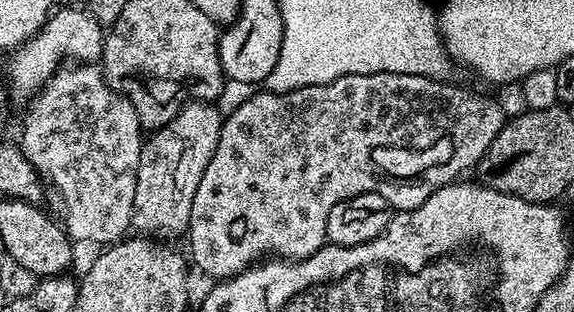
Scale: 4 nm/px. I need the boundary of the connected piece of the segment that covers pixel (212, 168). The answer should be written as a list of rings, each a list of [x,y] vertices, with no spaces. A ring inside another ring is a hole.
[[[373,72],[372,74],[352,74],[341,76],[327,84],[316,86],[304,86],[294,88],[291,92],[268,92],[258,90],[255,94],[247,95],[231,116],[225,117],[220,130],[219,141],[216,144],[215,153],[204,170],[203,178],[196,189],[191,208],[189,259],[202,272],[214,276],[215,281],[224,280],[228,276],[234,276],[245,268],[251,267],[255,262],[266,257],[281,258],[283,260],[303,260],[316,250],[320,250],[327,243],[326,223],[328,222],[328,210],[336,206],[336,202],[344,202],[348,198],[356,198],[356,194],[380,194],[390,203],[391,209],[405,210],[415,208],[424,203],[436,190],[440,190],[445,184],[453,184],[459,179],[461,172],[473,169],[484,158],[488,146],[500,134],[500,130],[506,124],[508,113],[497,104],[490,96],[481,96],[478,92],[469,92],[466,88],[457,88],[454,84],[442,84],[441,79],[433,76],[413,76],[407,72]]]

